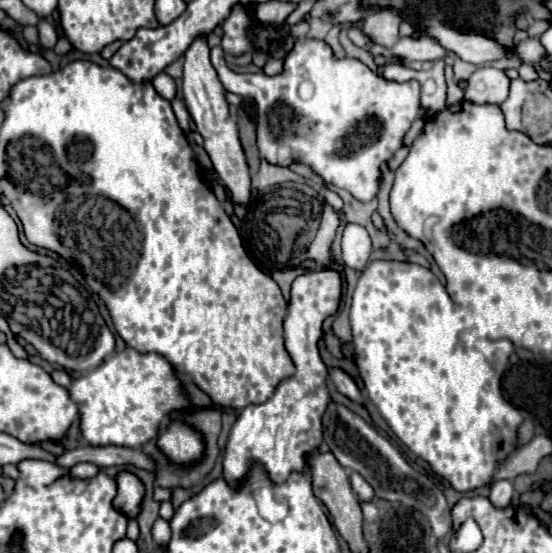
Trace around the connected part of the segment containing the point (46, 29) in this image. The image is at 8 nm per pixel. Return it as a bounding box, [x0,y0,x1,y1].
[38,20,58,48]

